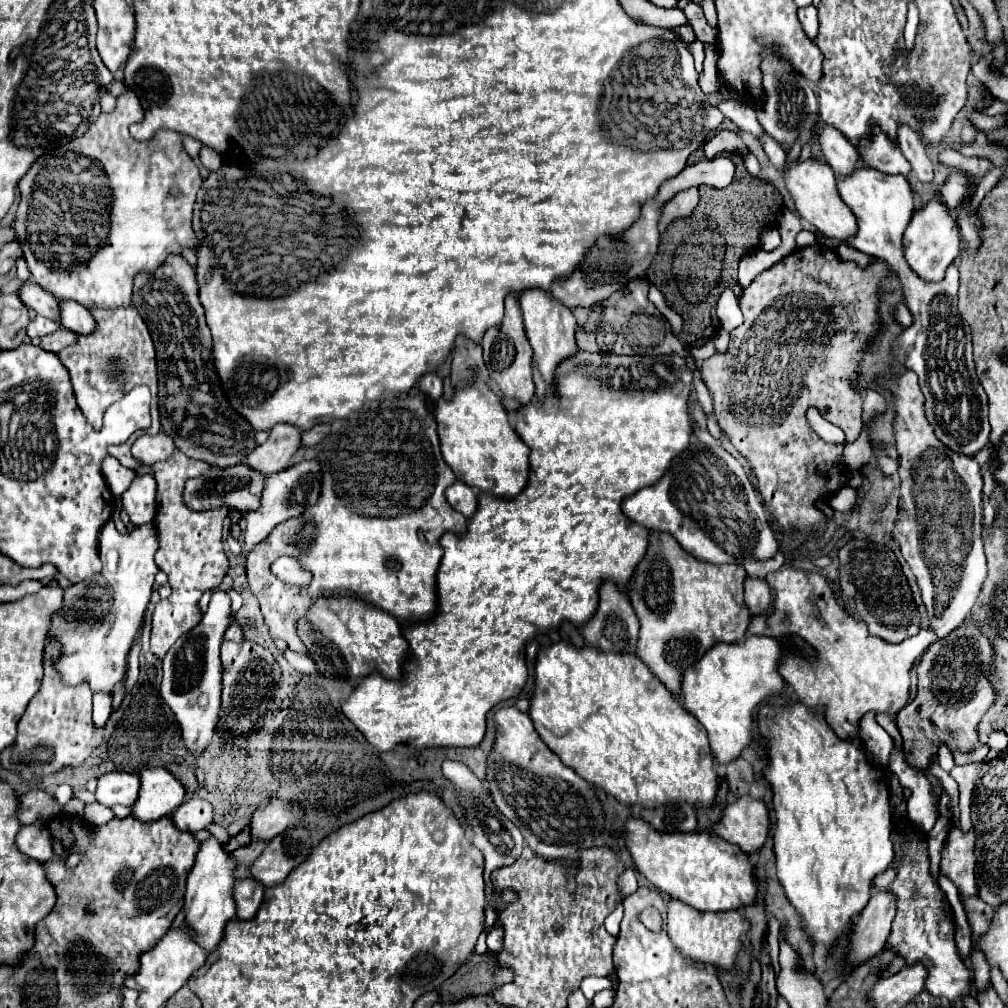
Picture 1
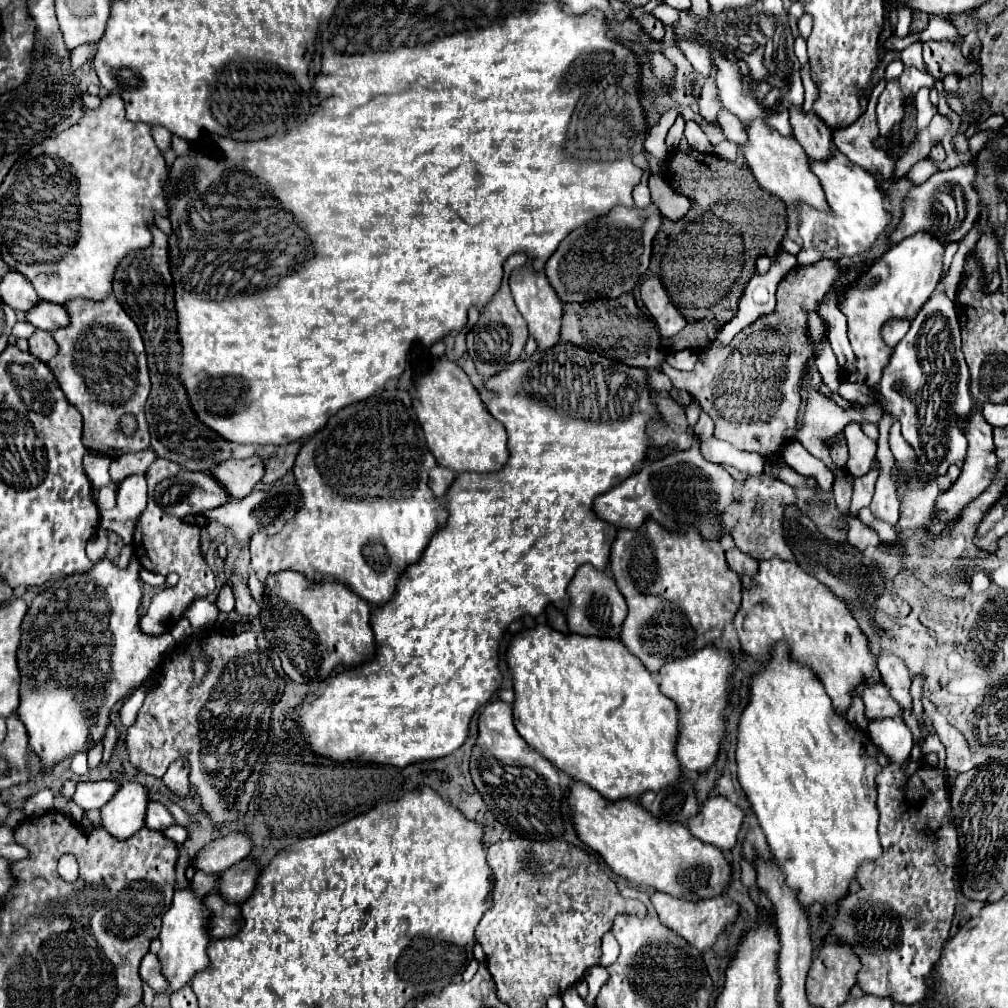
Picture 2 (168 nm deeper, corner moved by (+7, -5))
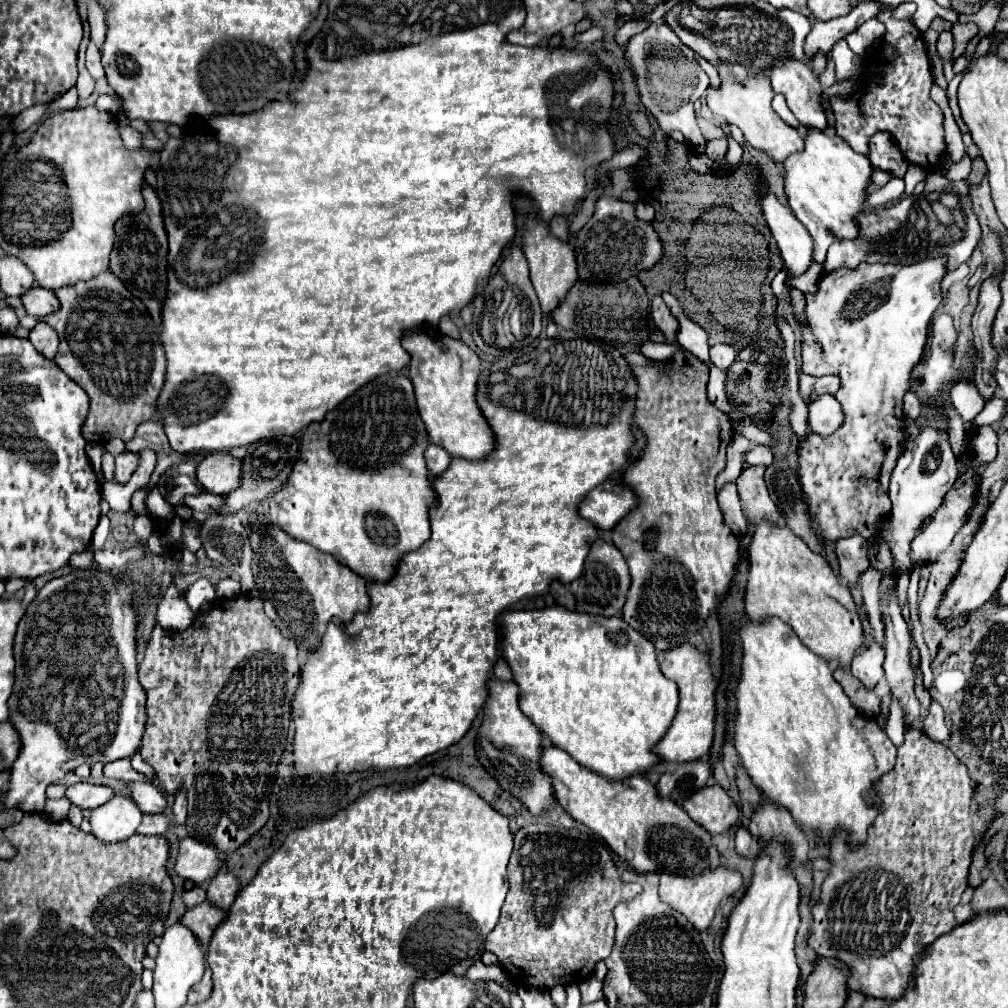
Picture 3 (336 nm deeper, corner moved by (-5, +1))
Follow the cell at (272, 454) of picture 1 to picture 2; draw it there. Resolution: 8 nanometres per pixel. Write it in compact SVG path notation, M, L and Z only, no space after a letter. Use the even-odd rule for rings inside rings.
M254 454L244 460L230 458L230 460L222 462L220 466L216 466L212 470L212 474L226 486L226 490L230 492L232 498L244 498L262 480L264 468L262 468L260 456Z

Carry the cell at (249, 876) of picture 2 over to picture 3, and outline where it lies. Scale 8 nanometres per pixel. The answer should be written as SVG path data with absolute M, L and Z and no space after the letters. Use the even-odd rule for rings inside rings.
M222 868L222 872L218 872L214 880L210 880L210 886L206 888L206 900L218 906L220 910L228 910L236 898L236 892L238 892L236 876Z

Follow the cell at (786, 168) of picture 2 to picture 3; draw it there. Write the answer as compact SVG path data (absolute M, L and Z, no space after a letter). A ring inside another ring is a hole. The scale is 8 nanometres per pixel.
M720 60L718 66L720 86L710 88L706 92L706 104L714 116L722 116L728 124L736 124L746 140L760 150L766 150L774 162L784 162L792 152L800 152L804 148L804 138L798 134L796 128L790 128L772 108L774 90L770 86L770 78L762 76L746 76L742 64L730 64L730 60Z

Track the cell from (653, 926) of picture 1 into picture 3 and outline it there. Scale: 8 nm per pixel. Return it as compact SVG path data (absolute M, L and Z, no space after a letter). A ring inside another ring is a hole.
M530 824L514 834L514 852L508 864L510 890L504 900L500 920L486 938L486 950L496 954L500 966L518 986L552 988L556 984L578 984L594 974L596 962L612 950L614 918L612 908L620 900L630 900L640 892L638 884L620 880L614 860L606 846L578 828L558 828L548 824Z

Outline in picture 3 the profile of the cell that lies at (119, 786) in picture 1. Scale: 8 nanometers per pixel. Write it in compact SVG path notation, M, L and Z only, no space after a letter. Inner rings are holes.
M78 782L74 786L66 788L64 794L74 806L82 808L82 810L92 810L98 808L102 804L106 804L112 798L112 790L106 786L96 786L96 784L88 784L88 782Z

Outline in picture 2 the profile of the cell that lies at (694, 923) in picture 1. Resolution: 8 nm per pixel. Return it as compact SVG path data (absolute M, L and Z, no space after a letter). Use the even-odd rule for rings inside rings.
M654 892L650 896L650 900L652 900L652 906L656 908L656 912L660 916L660 922L666 928L680 934L682 938L686 938L686 942L696 946L700 952L710 950L716 944L718 936L724 932L724 928L728 924L736 922L736 918L738 918L738 906L734 902L728 902L724 896L700 900L700 902L694 904L694 902L682 902L680 898L674 898L674 896L668 896L668 894L662 894L662 892Z

